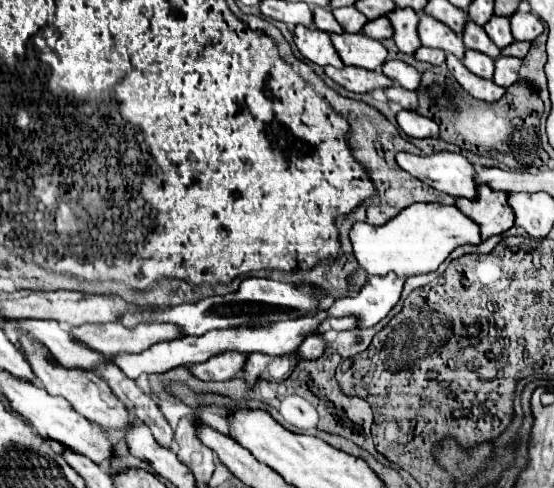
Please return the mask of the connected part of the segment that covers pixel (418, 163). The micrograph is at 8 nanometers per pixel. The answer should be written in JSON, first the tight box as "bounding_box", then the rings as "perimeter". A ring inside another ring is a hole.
{"bounding_box":[395,150,477,200],"perimeter":[[[447,150],[419,156],[411,152],[397,152],[395,160],[411,176],[423,180],[443,194],[449,194],[453,198],[465,196],[469,200],[477,196],[477,184],[473,182],[475,170],[461,154]]]}

